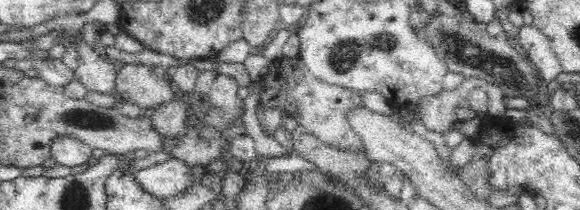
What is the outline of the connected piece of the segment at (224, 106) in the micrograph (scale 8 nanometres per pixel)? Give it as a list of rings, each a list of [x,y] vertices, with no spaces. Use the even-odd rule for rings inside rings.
[[[220,74],[214,77],[208,93],[211,108],[201,119],[203,125],[224,129],[226,125],[230,125],[230,121],[236,119],[236,115],[242,115],[242,101],[237,97],[238,89],[239,85],[234,78]]]

